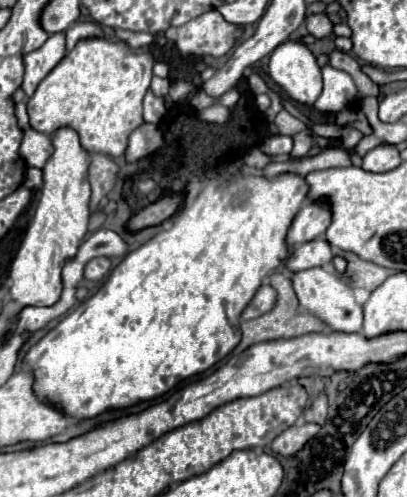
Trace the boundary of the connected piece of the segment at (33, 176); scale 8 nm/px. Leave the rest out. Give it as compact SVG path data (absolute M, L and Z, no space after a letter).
M28 167L24 185L26 185L28 189L40 189L40 185L42 185L42 171L40 171L40 169L34 169L34 167Z

